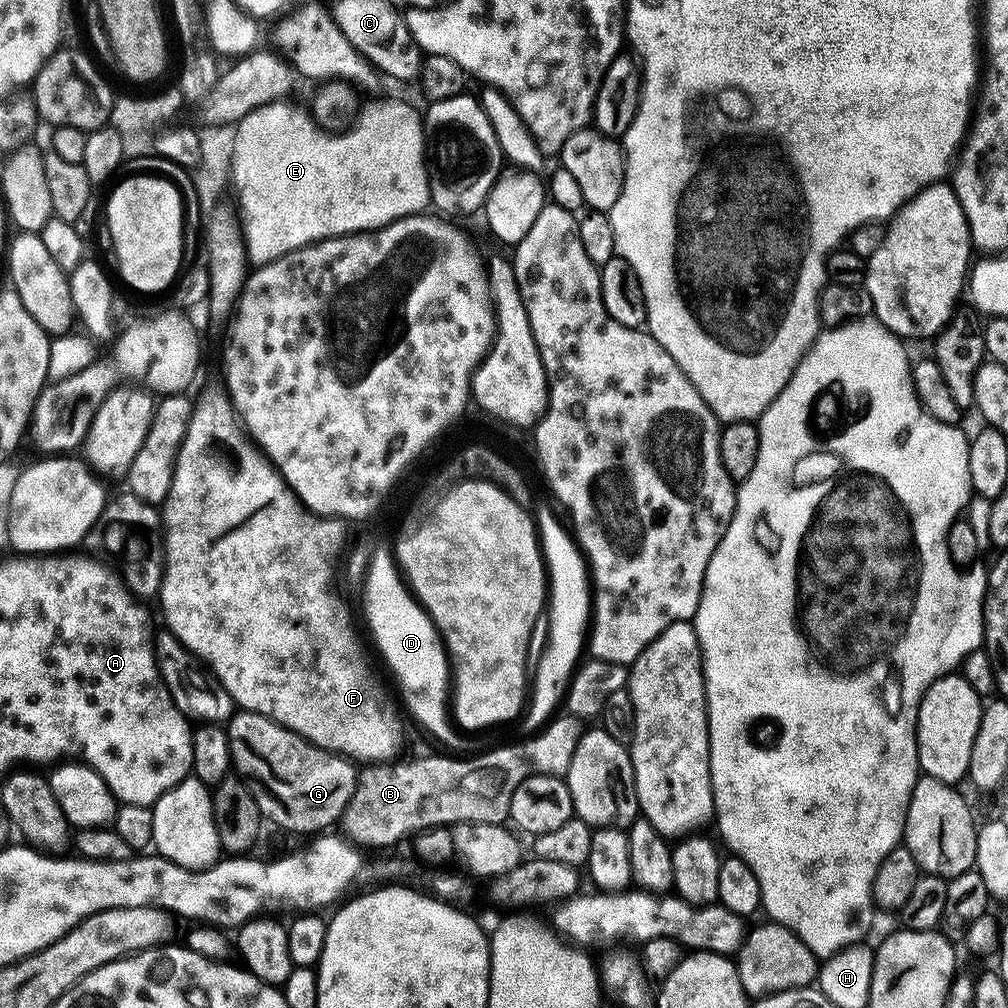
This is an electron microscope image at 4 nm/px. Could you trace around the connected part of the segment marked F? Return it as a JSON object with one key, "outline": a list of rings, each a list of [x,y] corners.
{"outline":[[[223,387],[220,388],[208,388],[200,397],[195,397],[194,407],[192,410],[192,417],[188,423],[188,429],[184,435],[184,441],[180,447],[180,453],[176,459],[176,465],[174,466],[174,478],[170,482],[170,490],[168,491],[168,497],[164,500],[162,505],[162,543],[164,545],[164,574],[160,577],[160,590],[158,593],[158,599],[160,599],[160,608],[164,611],[164,620],[166,623],[167,631],[172,632],[177,638],[180,639],[180,643],[196,657],[197,660],[203,662],[210,669],[216,681],[225,688],[230,694],[230,698],[236,704],[237,709],[245,712],[257,712],[262,714],[266,718],[270,718],[274,722],[278,722],[284,728],[289,728],[292,732],[296,732],[303,738],[303,740],[309,740],[314,746],[324,748],[328,752],[334,752],[337,756],[345,757],[353,762],[392,762],[397,759],[396,756],[400,752],[400,747],[404,744],[404,728],[400,725],[400,716],[396,713],[396,704],[388,697],[388,692],[384,689],[382,681],[376,677],[376,672],[372,669],[372,664],[368,661],[368,656],[364,653],[364,648],[360,645],[360,636],[356,633],[356,624],[352,621],[352,612],[348,609],[348,604],[335,592],[336,588],[336,559],[340,555],[342,557],[346,552],[346,545],[349,543],[348,532],[346,529],[345,521],[339,518],[333,518],[331,516],[318,516],[312,512],[309,508],[305,508],[304,504],[297,498],[295,492],[288,487],[288,483],[284,480],[276,470],[276,465],[264,455],[263,451],[250,439],[247,431],[242,427],[241,421],[236,415],[236,410],[232,406],[232,397],[228,395],[227,391]]]}

